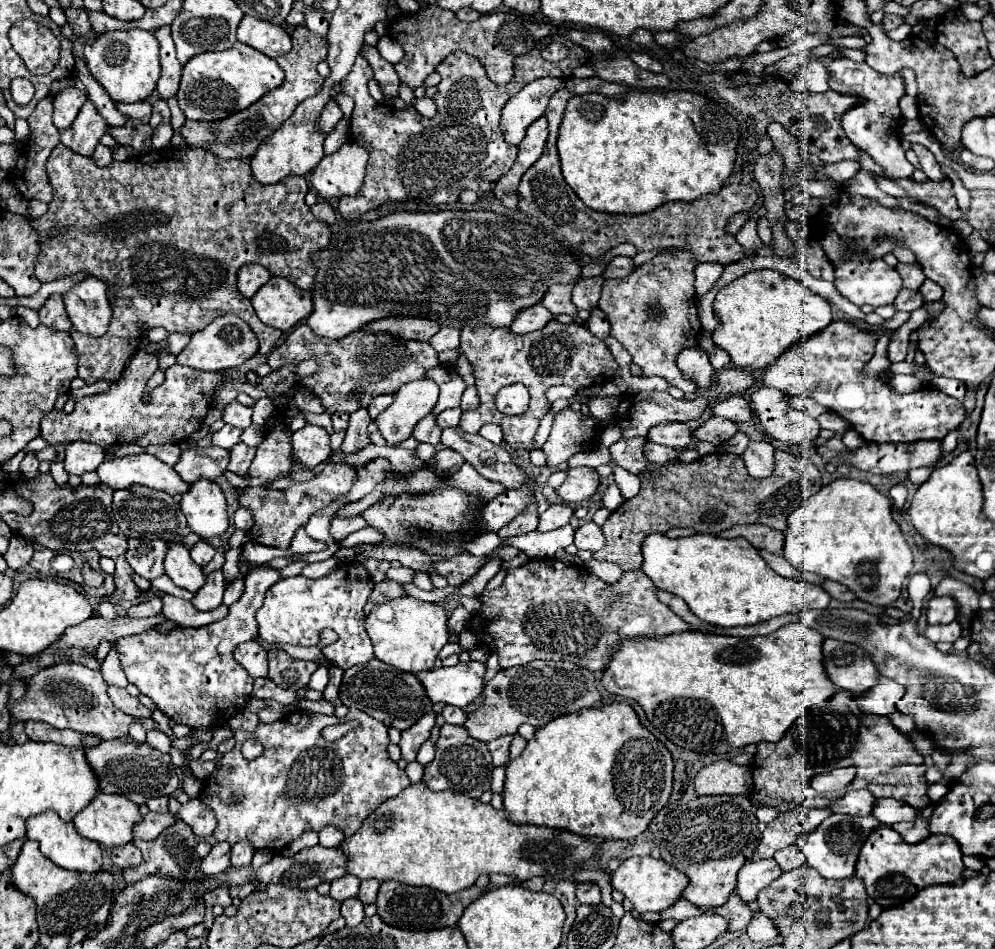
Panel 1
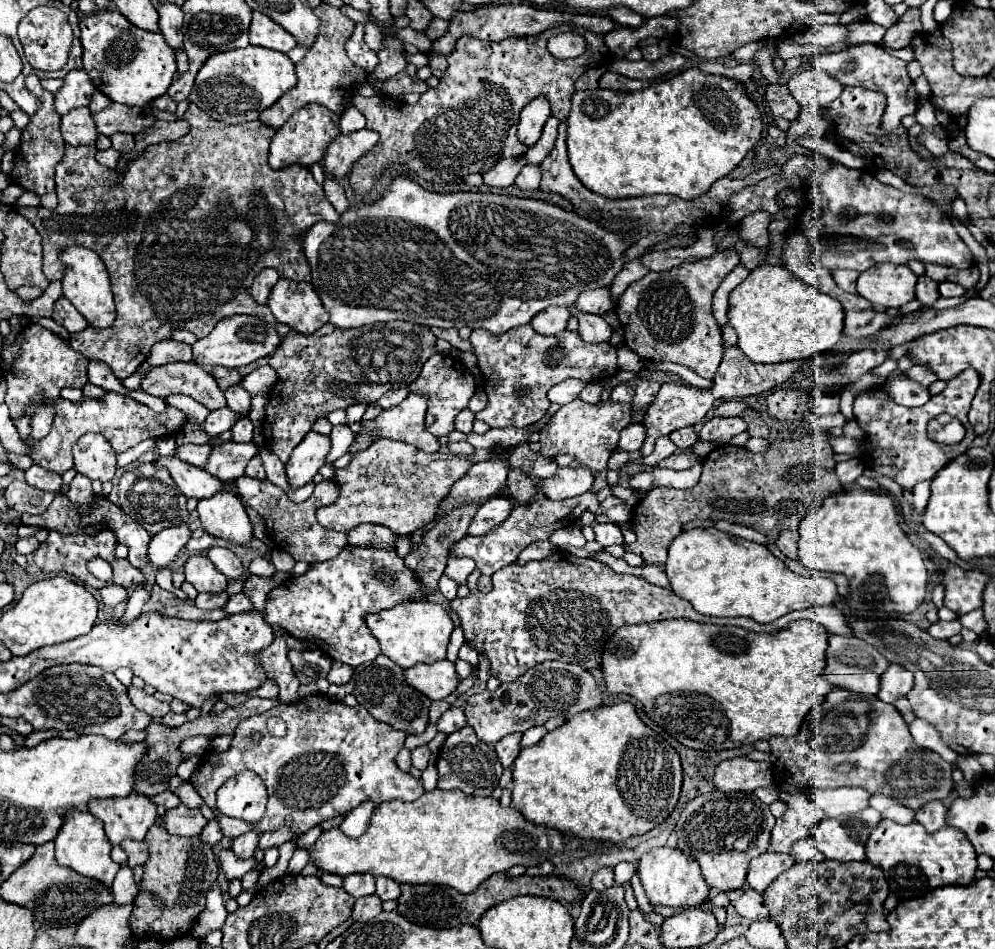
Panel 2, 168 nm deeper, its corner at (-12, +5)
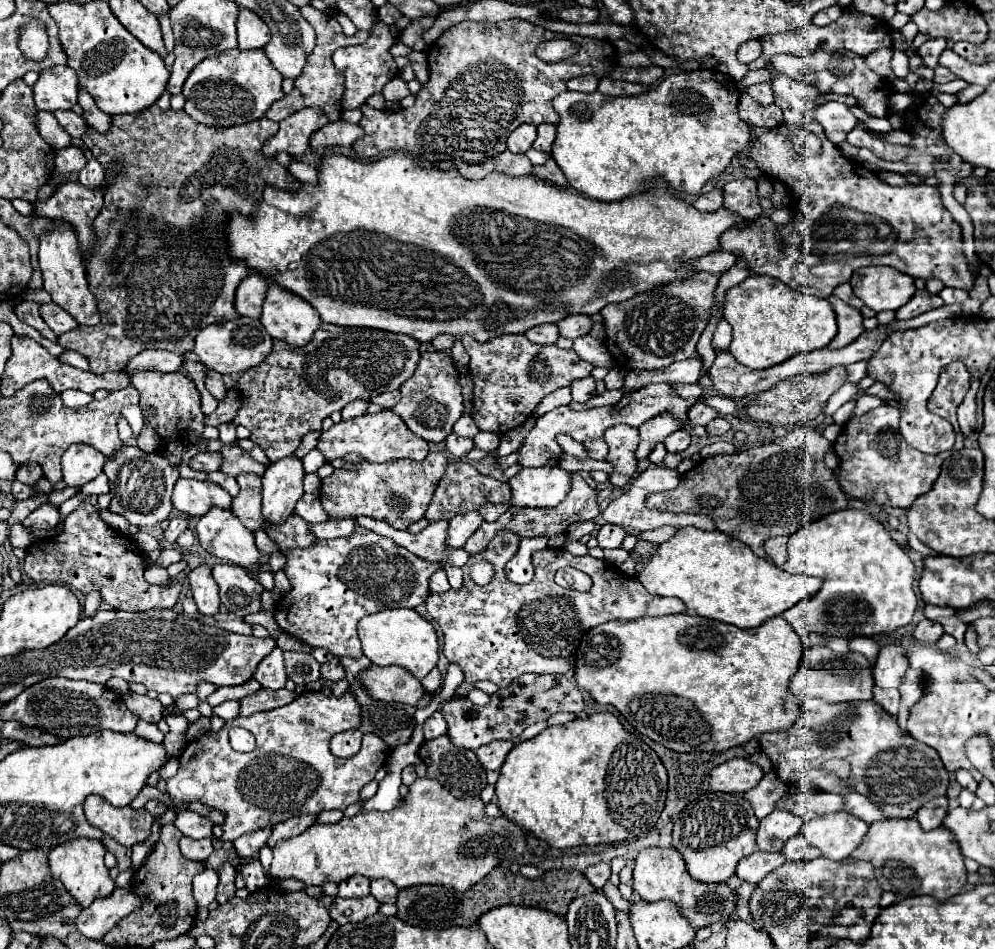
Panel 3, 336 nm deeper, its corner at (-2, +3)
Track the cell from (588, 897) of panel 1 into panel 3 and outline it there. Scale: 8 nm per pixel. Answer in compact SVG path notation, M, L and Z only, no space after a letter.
M598 863L584 871L586 879L594 885L594 889L602 889L610 879L610 863Z

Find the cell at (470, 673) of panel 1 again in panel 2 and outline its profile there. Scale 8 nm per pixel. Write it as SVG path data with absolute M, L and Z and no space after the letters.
M442 659L432 665L418 663L410 669L404 669L404 683L428 695L428 699L438 701L438 699L446 699L458 687L460 681L456 677L454 663L450 663L448 659Z

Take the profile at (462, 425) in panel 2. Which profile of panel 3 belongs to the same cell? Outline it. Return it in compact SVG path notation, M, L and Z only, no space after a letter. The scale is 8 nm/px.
M450 433L450 435L446 437L446 449L448 449L454 457L464 457L472 447L474 447L472 439L460 437L460 435L456 435L456 433Z

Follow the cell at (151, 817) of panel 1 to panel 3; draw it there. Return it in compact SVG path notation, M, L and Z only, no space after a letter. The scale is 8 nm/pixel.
M176 811L174 825L182 835L192 837L192 839L212 837L212 823L194 811Z

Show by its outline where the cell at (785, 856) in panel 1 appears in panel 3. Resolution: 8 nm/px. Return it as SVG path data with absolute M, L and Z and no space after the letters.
M794 835L792 839L788 839L782 853L786 861L810 861L820 857L818 849L814 849L802 835Z

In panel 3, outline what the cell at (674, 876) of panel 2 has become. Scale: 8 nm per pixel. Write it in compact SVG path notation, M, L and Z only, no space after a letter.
M660 847L642 849L636 857L632 887L644 901L660 901L660 899L674 901L694 929L722 923L722 921L726 923L728 917L732 915L734 903L736 903L736 895L726 883L706 885L706 883L694 881L686 871L682 855L672 847L670 849L660 849Z

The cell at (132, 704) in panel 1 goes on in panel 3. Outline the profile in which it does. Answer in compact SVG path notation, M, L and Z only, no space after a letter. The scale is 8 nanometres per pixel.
M128 693L128 695L124 695L124 703L132 713L136 713L140 719L144 719L148 723L158 723L162 719L162 709L164 707L162 707L162 703L158 699Z

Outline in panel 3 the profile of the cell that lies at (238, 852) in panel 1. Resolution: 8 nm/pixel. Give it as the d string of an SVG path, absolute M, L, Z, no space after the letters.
M296 817L296 819L290 819L290 821L274 825L272 827L272 835L268 839L268 847L274 847L282 839L290 839L294 835L304 833L312 823L314 823L314 817Z

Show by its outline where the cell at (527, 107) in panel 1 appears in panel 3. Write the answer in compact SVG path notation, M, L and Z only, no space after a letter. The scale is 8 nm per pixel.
M524 123L514 133L508 135L508 151L512 153L526 153L536 139L536 125Z

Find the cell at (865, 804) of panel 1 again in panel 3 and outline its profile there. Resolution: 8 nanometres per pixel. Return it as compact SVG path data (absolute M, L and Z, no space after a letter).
M796 793L782 801L778 801L776 807L782 807L790 813L796 813L804 823L812 821L816 817L838 813L844 809L844 797L838 793Z

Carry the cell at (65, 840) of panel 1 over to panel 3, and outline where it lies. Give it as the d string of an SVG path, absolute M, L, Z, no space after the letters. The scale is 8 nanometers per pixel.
M88 837L60 843L60 845L52 847L48 853L50 873L64 883L64 887L76 897L76 901L82 907L88 907L98 897L110 895L116 887L106 865L104 865L104 853L106 853L106 847L102 845L102 841L100 839L88 839Z

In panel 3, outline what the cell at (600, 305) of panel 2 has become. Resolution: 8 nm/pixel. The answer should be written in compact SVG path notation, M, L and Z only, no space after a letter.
M574 313L574 315L568 315L568 317L560 319L556 325L558 325L558 329L560 329L560 335L562 335L562 337L576 339L576 337L586 335L586 333L592 329L592 319L590 319L588 315Z

